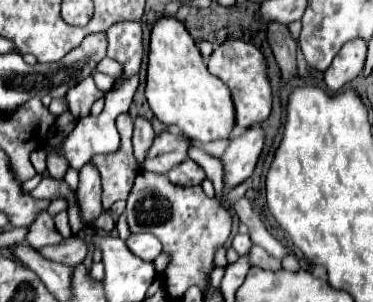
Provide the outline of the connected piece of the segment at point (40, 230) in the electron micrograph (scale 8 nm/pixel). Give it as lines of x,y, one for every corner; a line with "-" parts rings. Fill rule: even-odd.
47,209
39,211
35,221
27,227
27,243
31,243
35,249
39,247
39,243
59,243
61,239
63,237
55,229
53,217
49,215

